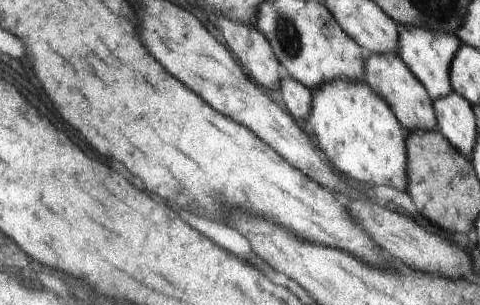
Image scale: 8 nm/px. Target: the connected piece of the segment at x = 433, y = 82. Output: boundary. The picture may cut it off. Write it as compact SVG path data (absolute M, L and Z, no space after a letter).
M399 27L399 50L397 53L414 72L414 76L431 94L431 97L441 99L453 91L450 82L451 65L454 57L462 47L462 41L454 33L436 32L422 27Z

